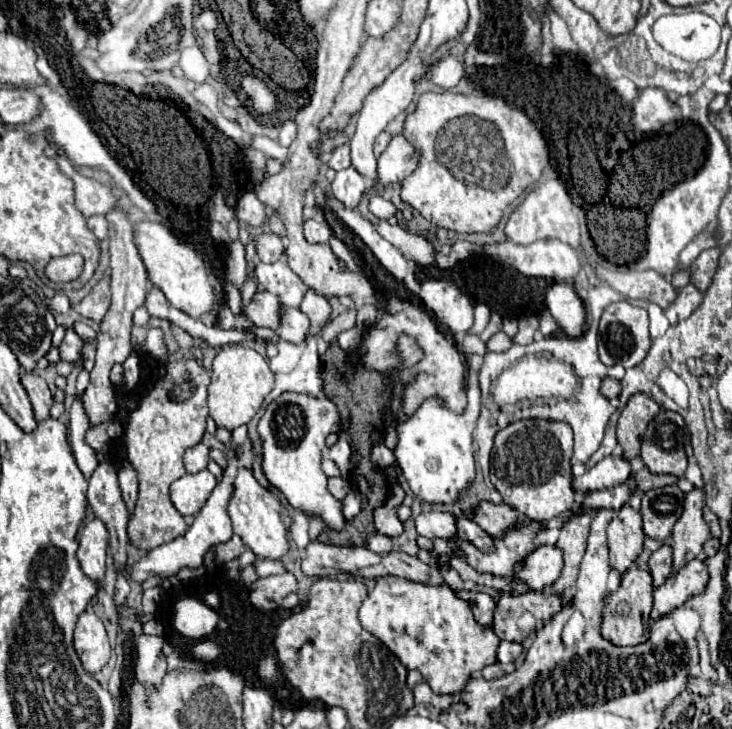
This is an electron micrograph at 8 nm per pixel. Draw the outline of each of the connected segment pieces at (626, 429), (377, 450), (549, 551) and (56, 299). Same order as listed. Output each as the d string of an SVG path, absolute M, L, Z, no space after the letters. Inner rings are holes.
M633 395L629 399L617 425L617 441L627 461L639 457L639 447L641 447L645 429L649 421L659 413L659 409L661 407L647 395Z
M379 441L379 443L375 443L375 445L373 445L371 459L373 459L373 463L375 463L375 465L379 465L379 467L389 467L389 465L393 465L393 463L395 463L393 451L391 451L383 441Z
M537 547L515 565L513 583L525 583L527 587L541 591L561 575L561 567L563 557L557 547Z
M55 293L51 299L49 299L49 309L53 311L53 313L67 313L69 311L69 299L67 299L67 295L63 295L63 293Z

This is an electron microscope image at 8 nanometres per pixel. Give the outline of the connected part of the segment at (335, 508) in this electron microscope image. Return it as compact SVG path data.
M283 393L267 405L257 429L263 439L263 471L269 483L275 485L293 507L301 507L309 515L321 515L329 529L341 529L345 525L341 501L327 491L327 477L321 471L321 449L325 447L325 437L341 429L337 405L327 397Z

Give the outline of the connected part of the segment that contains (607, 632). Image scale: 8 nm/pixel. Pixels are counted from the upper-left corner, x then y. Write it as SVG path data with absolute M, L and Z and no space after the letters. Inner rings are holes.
M631 567L621 577L621 587L617 593L609 595L609 601L603 611L603 625L601 635L605 639L615 641L615 645L639 645L645 643L649 637L650 612L653 606L653 581L649 571L643 571L639 567Z

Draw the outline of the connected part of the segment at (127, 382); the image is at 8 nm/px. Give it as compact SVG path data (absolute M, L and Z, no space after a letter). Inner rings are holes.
M133 351L127 361L123 363L123 369L125 369L125 377L123 377L123 387L125 389L133 389L139 381L139 373L141 373L141 367L139 367L139 355Z

